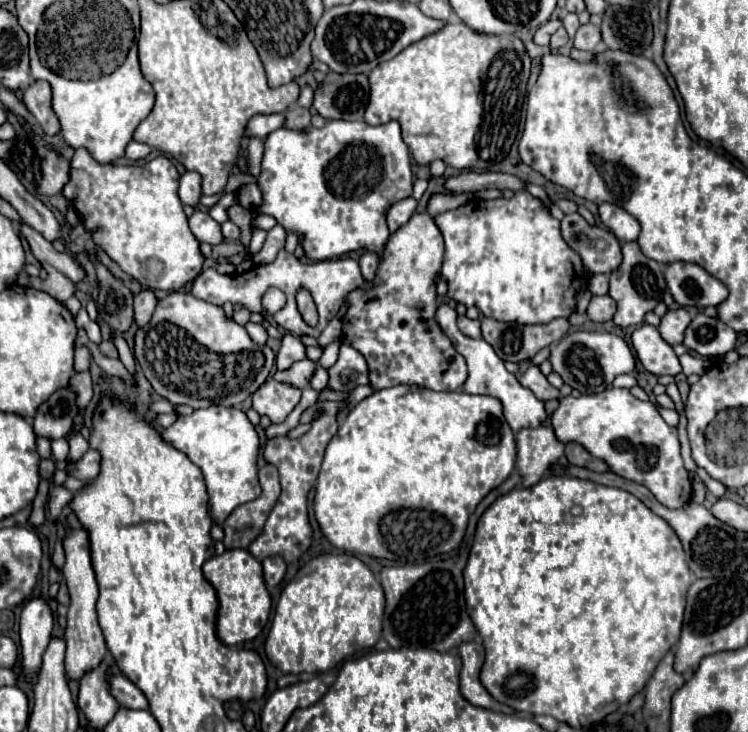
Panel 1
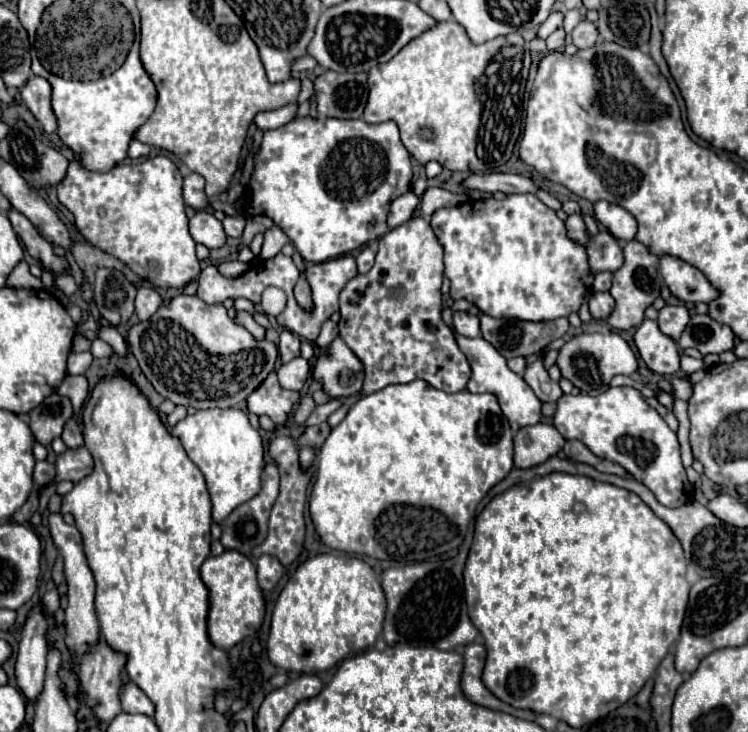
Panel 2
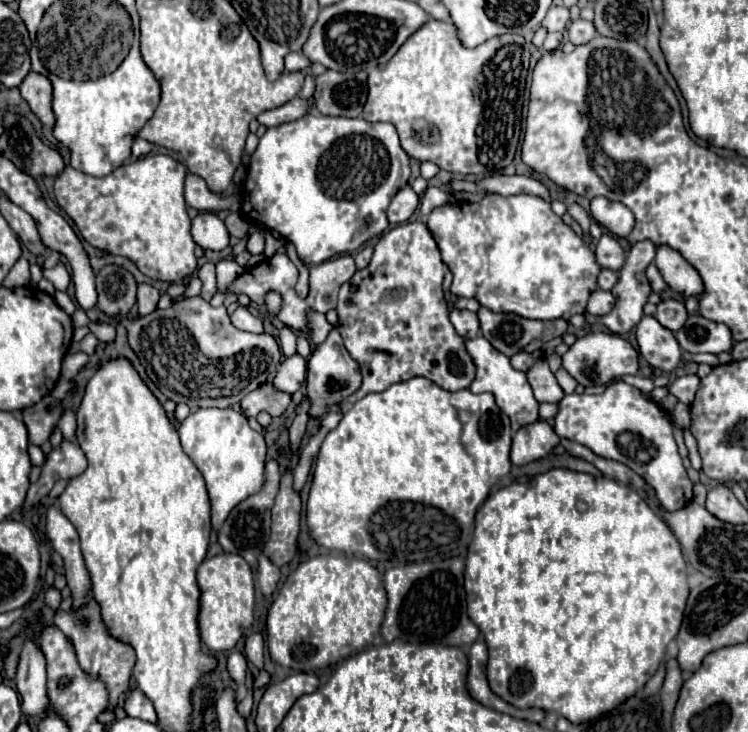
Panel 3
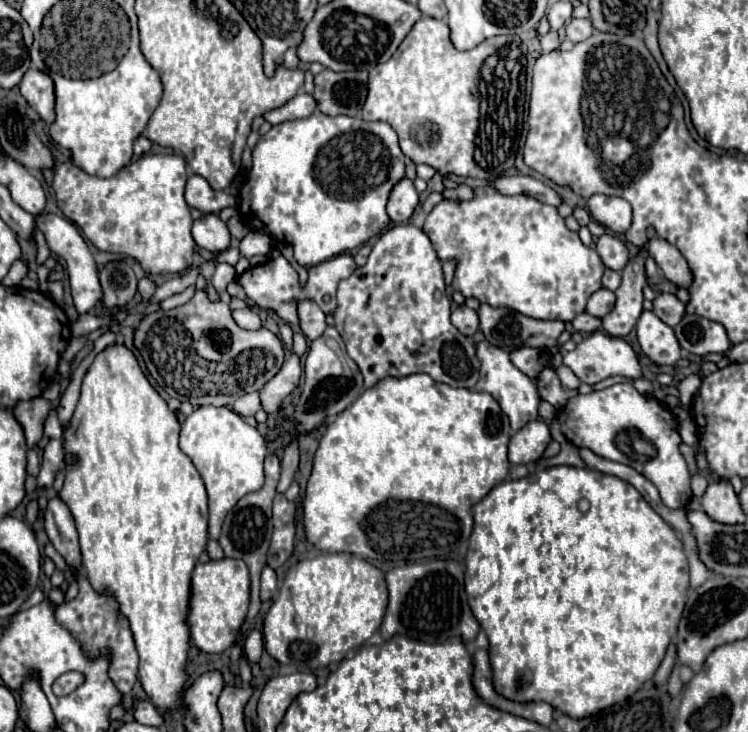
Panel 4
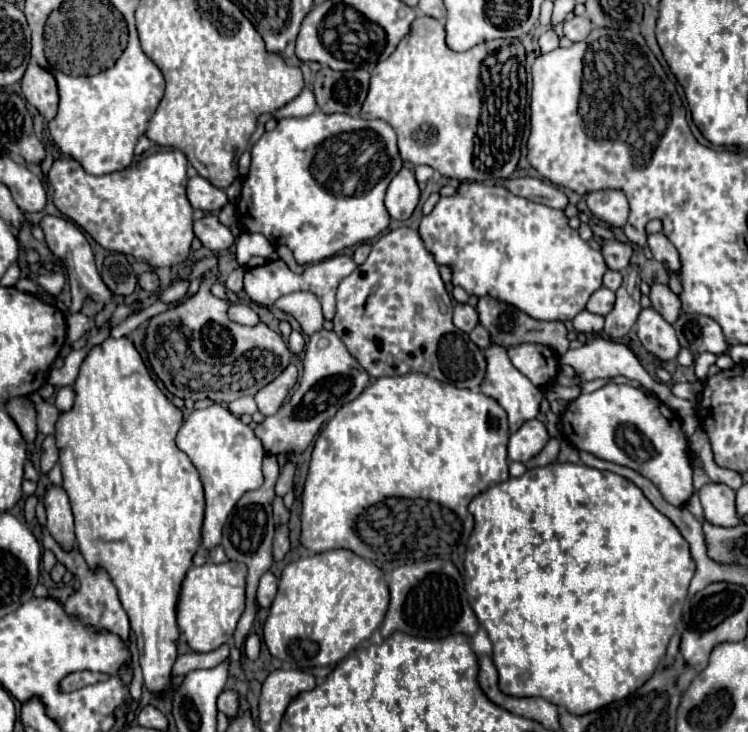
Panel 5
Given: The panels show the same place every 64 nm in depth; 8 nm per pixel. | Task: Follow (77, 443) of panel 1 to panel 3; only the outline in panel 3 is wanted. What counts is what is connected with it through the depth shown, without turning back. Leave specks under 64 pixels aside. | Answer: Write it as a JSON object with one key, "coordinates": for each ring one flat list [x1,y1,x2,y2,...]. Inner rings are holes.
{"coordinates":[[68,410,68,412,60,418,58,430,62,432,64,440,68,440,68,442,74,442,74,440,76,440,76,416,74,416,74,412]]}

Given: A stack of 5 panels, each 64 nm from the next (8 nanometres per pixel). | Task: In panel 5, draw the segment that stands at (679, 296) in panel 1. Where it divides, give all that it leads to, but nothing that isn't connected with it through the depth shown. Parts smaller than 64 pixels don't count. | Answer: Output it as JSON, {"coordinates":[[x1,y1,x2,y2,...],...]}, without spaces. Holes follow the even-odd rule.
{"coordinates":[[652,234,652,236,648,236,648,246,650,246,650,252,652,252,654,260,664,264,664,268,668,272,680,274,682,262,680,262,678,250,674,248,674,244,664,234]]}

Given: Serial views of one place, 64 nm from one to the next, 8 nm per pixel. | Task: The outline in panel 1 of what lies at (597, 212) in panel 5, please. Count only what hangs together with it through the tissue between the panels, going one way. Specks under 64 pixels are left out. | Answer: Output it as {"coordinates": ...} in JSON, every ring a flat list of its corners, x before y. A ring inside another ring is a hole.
{"coordinates":[[602,204,600,206,600,220,604,222,606,228,612,230,612,234,620,242,632,242,640,234,640,224,634,216,624,212,624,208,616,204]]}

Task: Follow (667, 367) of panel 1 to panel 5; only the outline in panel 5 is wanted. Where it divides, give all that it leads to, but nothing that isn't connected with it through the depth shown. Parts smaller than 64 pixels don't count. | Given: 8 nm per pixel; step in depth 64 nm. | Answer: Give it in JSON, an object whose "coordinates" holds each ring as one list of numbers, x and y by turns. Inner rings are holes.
{"coordinates":[[646,308,638,316,638,338,642,346,660,360,674,360,680,352,680,344,676,340,674,328,654,310]]}

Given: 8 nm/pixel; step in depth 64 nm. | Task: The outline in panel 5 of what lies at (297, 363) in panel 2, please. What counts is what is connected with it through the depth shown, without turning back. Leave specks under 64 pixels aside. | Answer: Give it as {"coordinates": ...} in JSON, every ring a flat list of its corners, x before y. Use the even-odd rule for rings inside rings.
{"coordinates":[[290,362,278,378,274,378,270,384,266,384,266,386,256,394,258,410,260,410,264,416,276,414,278,408,282,406,282,402,286,400,286,396,290,394,290,390,294,388,296,380,298,380,298,368,296,368,294,362]]}

